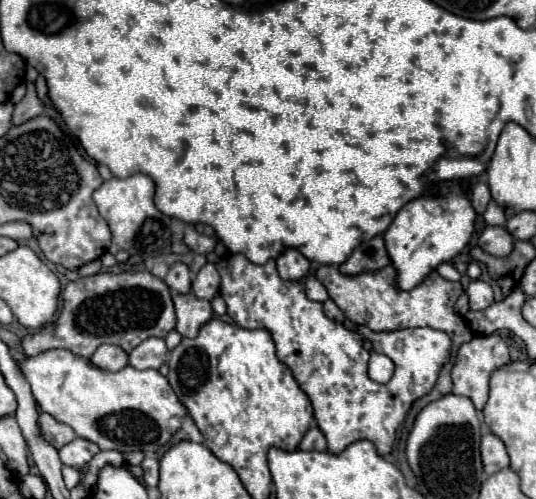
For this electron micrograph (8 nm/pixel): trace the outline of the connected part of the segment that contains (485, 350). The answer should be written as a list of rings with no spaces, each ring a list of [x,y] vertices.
[[[476,335],[472,341],[460,345],[458,355],[456,355],[456,363],[452,367],[452,381],[454,381],[454,393],[458,395],[466,395],[474,401],[476,409],[482,409],[486,399],[488,399],[488,379],[490,373],[502,365],[506,365],[510,361],[508,355],[508,345],[502,341],[500,335]]]

